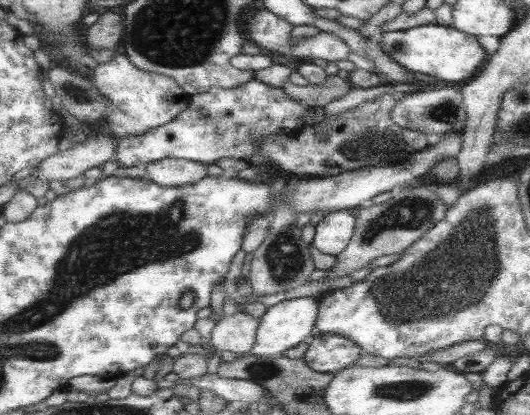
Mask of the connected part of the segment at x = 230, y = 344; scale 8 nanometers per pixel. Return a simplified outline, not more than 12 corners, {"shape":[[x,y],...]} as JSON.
{"shape":[[241,309],[215,322],[215,351],[247,354],[258,319]]}

